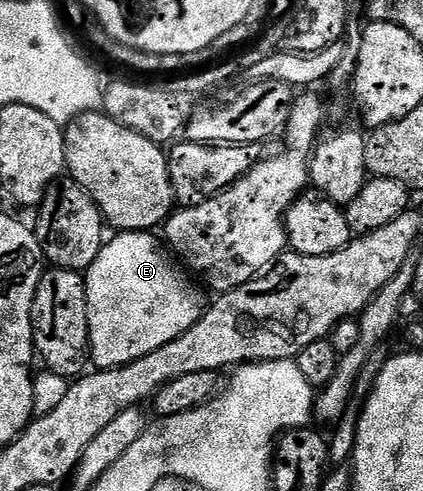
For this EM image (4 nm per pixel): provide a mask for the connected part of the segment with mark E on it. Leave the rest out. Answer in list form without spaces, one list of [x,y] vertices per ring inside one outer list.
[[[151,231],[120,232],[105,243],[98,258],[94,258],[92,265],[86,269],[84,285],[88,303],[88,350],[91,363],[97,369],[121,368],[123,364],[134,362],[158,350],[158,346],[174,342],[174,338],[186,334],[186,330],[190,330],[190,326],[204,316],[206,299],[200,293],[201,285],[177,263],[171,251],[152,236],[155,235]]]

